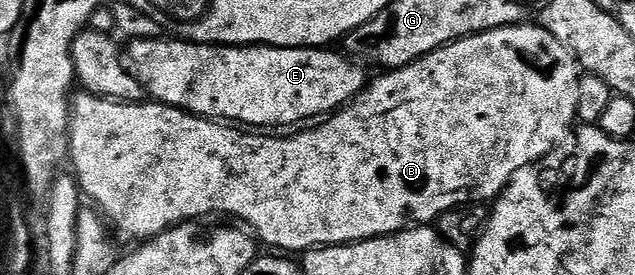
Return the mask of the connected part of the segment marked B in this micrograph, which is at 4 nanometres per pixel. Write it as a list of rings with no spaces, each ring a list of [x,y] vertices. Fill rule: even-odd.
[[[529,23],[512,24],[506,28],[496,28],[468,36],[453,44],[436,48],[418,60],[403,65],[402,68],[386,71],[381,74],[385,76],[379,77],[374,84],[372,81],[364,92],[350,100],[344,108],[322,119],[313,126],[318,128],[313,128],[310,132],[297,130],[292,134],[258,134],[256,131],[242,130],[225,122],[192,116],[181,108],[172,108],[166,104],[110,100],[81,90],[72,97],[69,114],[68,159],[71,164],[73,160],[71,172],[76,177],[77,187],[83,193],[84,199],[104,217],[108,227],[118,237],[121,235],[125,240],[137,240],[136,242],[151,240],[177,224],[200,221],[200,216],[234,216],[235,219],[242,220],[237,221],[242,225],[250,224],[245,226],[251,229],[252,235],[264,247],[265,244],[269,247],[266,249],[276,250],[281,254],[304,254],[311,248],[328,248],[330,244],[358,244],[360,240],[390,236],[392,232],[403,232],[406,228],[429,226],[445,212],[464,209],[467,204],[488,205],[496,200],[516,172],[523,170],[528,164],[545,159],[558,144],[564,144],[574,131],[582,69],[574,60],[572,52],[568,52],[546,28]]]

